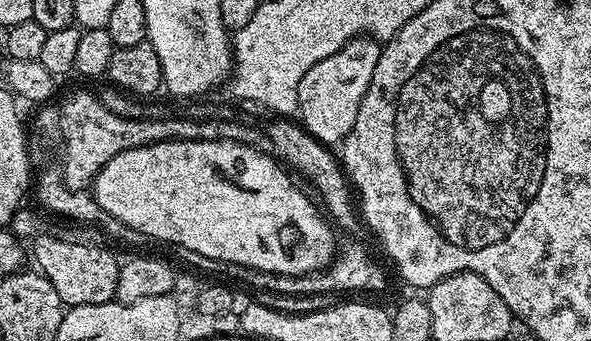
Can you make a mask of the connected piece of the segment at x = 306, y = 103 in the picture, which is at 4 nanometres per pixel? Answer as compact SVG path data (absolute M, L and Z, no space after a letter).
M355 36L338 52L331 54L331 58L315 62L315 66L311 66L307 74L303 74L296 102L299 116L301 112L299 120L306 131L324 145L340 145L349 135L351 126L355 126L355 114L359 114L359 106L363 102L363 94L367 94L367 86L371 86L381 49L382 45L372 36Z

